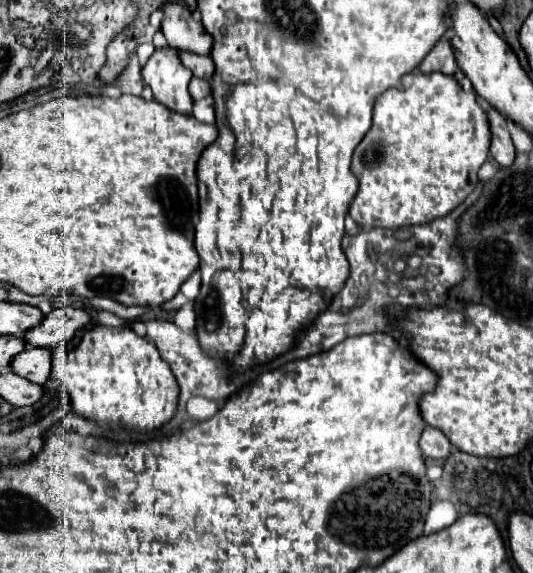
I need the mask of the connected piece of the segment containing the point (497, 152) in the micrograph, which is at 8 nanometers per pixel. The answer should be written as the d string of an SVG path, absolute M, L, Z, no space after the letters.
M490 108L486 114L490 122L490 132L492 132L490 154L500 166L510 166L514 162L514 144L506 128L506 118L496 108Z

